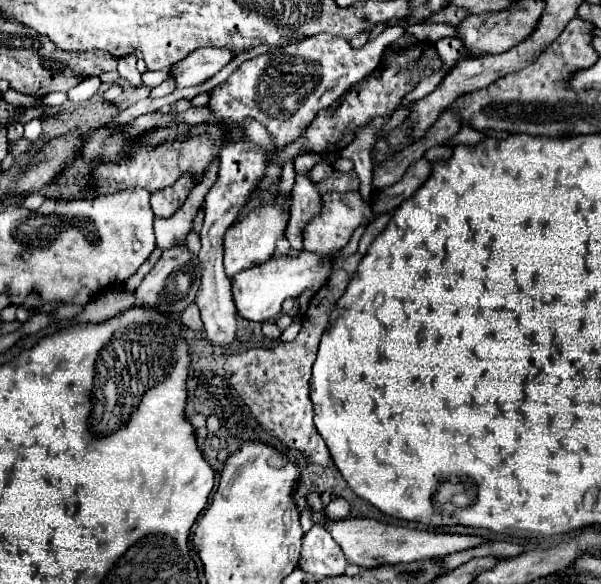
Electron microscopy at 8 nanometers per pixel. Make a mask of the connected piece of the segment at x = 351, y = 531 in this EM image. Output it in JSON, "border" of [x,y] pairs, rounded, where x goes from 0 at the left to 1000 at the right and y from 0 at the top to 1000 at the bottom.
{"border":[[[519,873],[519,894],[539,901],[552,914],[559,932],[569,938],[569,945],[576,949],[576,959],[582,966],[592,966],[596,973],[629,973],[639,966],[712,959],[712,955],[729,955],[749,945],[762,945],[762,942],[775,942],[775,938],[802,932],[802,921],[792,921],[792,918],[649,901],[649,897],[626,894],[616,887],[576,887],[576,890],[556,894],[556,890],[546,890],[539,877],[526,877],[526,873]]]}

